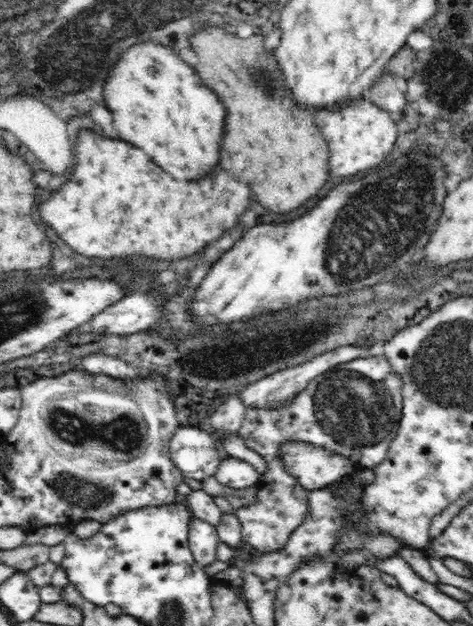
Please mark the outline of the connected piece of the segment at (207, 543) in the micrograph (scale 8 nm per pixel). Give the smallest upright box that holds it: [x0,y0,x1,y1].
[188,516,221,567]

